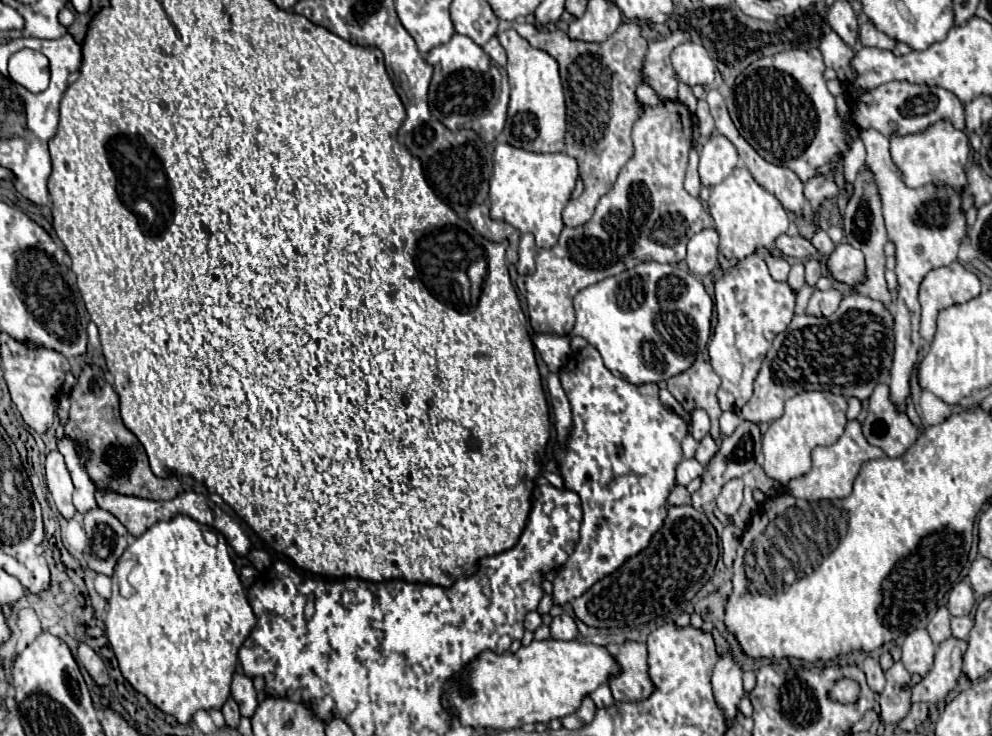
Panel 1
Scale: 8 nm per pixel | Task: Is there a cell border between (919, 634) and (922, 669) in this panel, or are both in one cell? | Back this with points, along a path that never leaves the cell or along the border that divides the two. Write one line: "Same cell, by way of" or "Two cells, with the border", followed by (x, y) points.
Same cell, by way of (923, 652)

